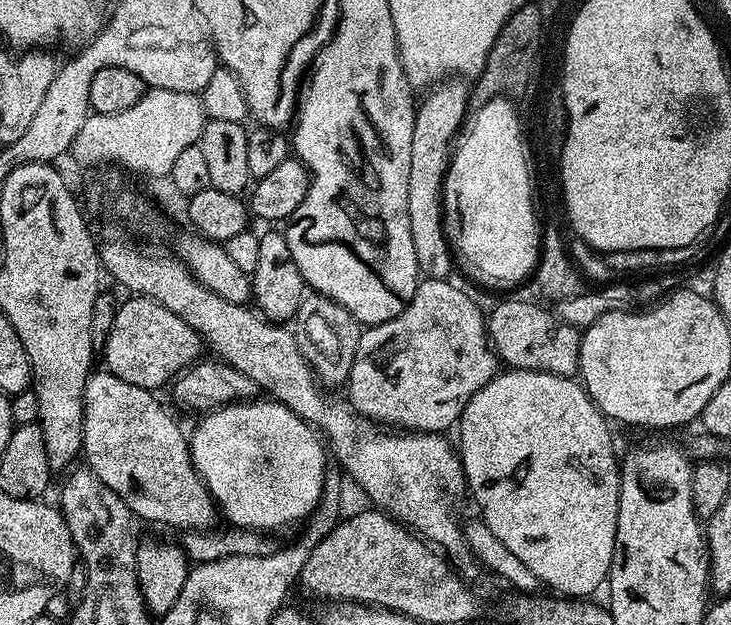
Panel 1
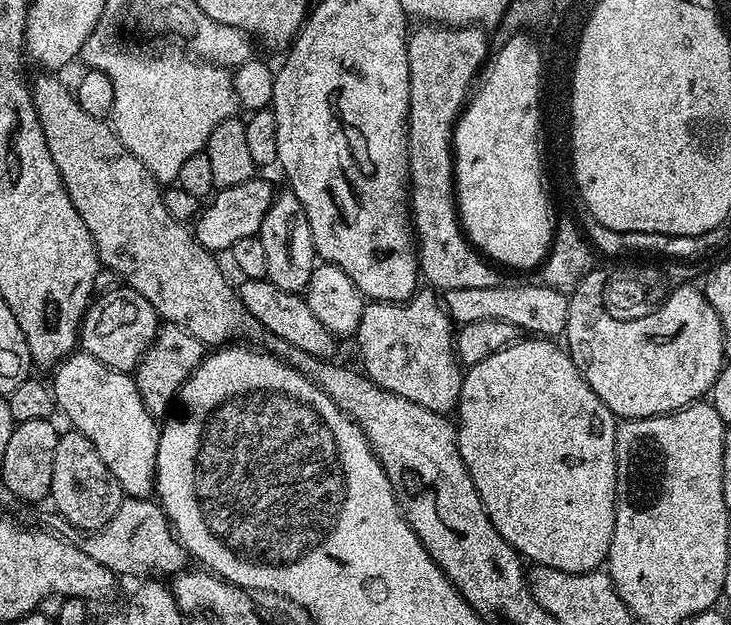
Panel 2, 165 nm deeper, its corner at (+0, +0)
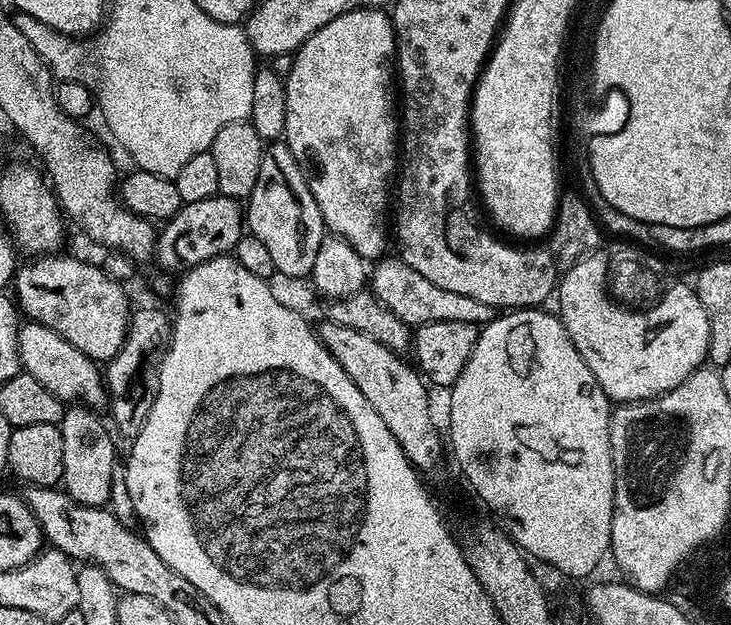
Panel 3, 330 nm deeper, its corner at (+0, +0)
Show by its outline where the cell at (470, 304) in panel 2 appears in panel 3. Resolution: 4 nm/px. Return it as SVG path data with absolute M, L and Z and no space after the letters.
M384 258L371 269L370 291L380 299L380 305L390 314L398 317L403 324L419 326L430 322L470 322L483 326L494 319L494 310L486 306L486 302L478 302L462 294L453 294L450 290L442 290L442 286L434 286L427 278L422 278L418 270L410 270L403 260Z

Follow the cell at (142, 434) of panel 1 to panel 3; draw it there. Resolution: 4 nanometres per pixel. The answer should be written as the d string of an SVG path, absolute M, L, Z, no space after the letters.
M28 322L21 327L18 346L23 371L38 378L38 382L42 382L42 386L46 386L50 394L65 402L83 402L93 410L105 407L106 385L101 365L86 354L82 354L82 350L70 346L66 338L62 338L46 326Z

